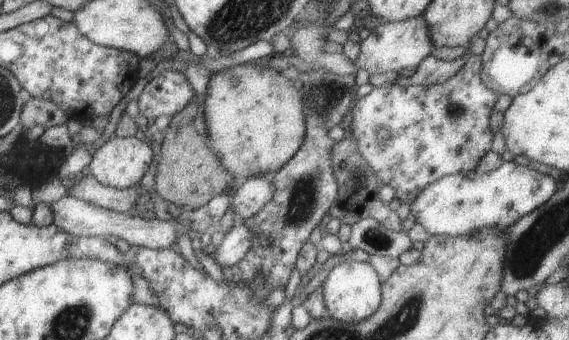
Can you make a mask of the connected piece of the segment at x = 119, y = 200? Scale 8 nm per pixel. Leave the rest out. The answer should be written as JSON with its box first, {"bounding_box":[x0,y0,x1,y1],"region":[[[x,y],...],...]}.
{"bounding_box":[66,174,137,212],"region":[[[87,174],[75,185],[66,189],[69,195],[115,212],[127,212],[137,201],[135,186],[127,189],[115,189],[99,183],[91,174]]]}

